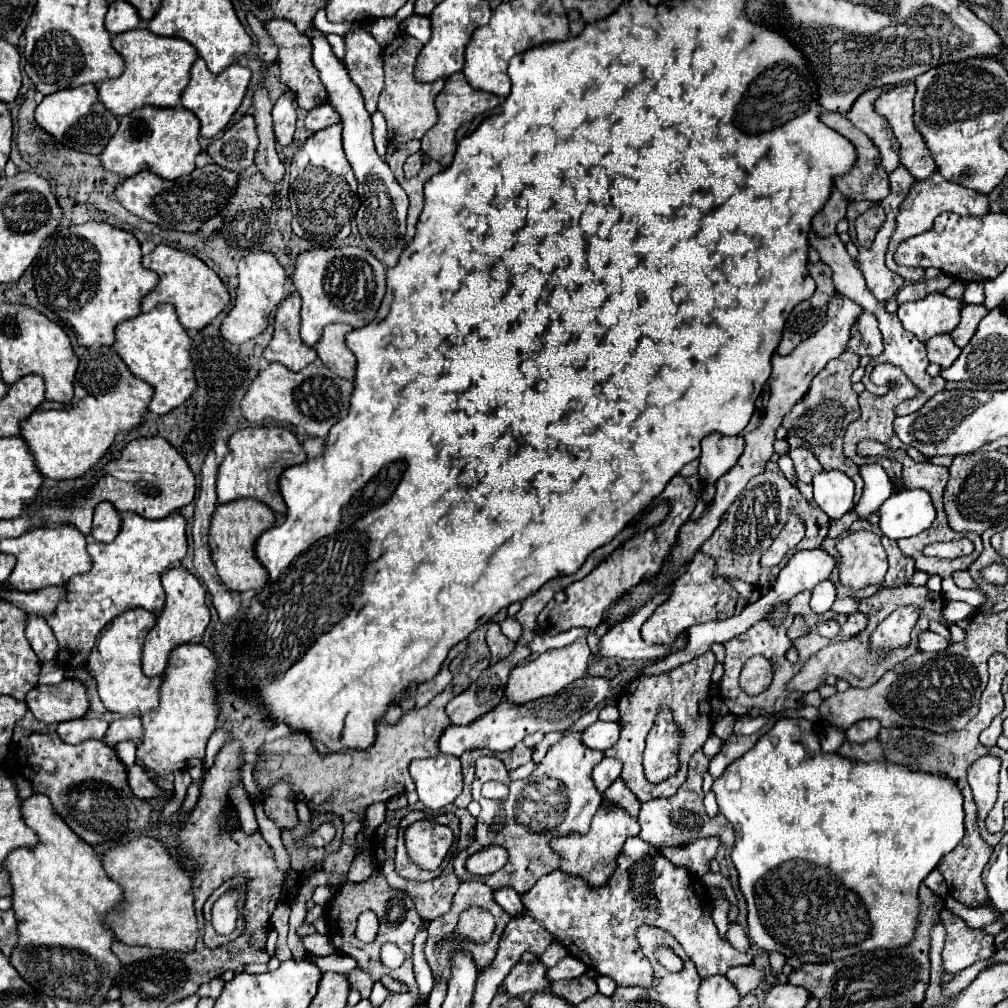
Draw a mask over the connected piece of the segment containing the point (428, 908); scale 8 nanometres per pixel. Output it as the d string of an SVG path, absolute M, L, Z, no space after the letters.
M448 864L446 870L430 882L404 880L396 872L394 872L394 876L396 876L396 880L392 886L410 894L410 898L414 900L416 910L422 916L422 920L430 920L430 918L436 918L440 914L446 914L450 910L452 896L460 886L460 880L454 874L452 864Z

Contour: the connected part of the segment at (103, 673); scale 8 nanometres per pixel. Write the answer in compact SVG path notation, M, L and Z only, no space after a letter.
M134 608L134 610L122 612L102 630L96 644L100 660L96 664L94 660L90 660L90 672L96 680L96 688L106 710L122 714L122 716L130 716L130 714L140 716L152 710L152 706L156 706L160 698L160 676L148 678L140 666L140 650L148 630L154 624L156 624L156 616L152 612Z

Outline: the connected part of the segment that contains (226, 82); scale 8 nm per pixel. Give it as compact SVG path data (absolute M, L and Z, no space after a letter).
M198 58L192 64L190 82L188 82L188 86L184 88L184 92L180 96L180 104L186 110L190 110L190 112L194 112L198 116L198 120L200 120L200 134L204 138L214 138L228 126L232 114L238 110L238 106L240 106L240 102L242 102L242 98L246 94L248 82L250 82L250 70L244 68L244 66L232 64L224 72L212 74L206 68L206 64L202 62L202 58Z

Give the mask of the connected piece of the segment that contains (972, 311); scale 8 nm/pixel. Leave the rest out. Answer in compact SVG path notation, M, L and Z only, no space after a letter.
M983 304L967 305L962 308L962 320L956 326L956 330L950 334L958 348L964 348L970 342L970 338L974 336L977 330L980 316L984 316L984 314L986 314L986 308L984 308Z

